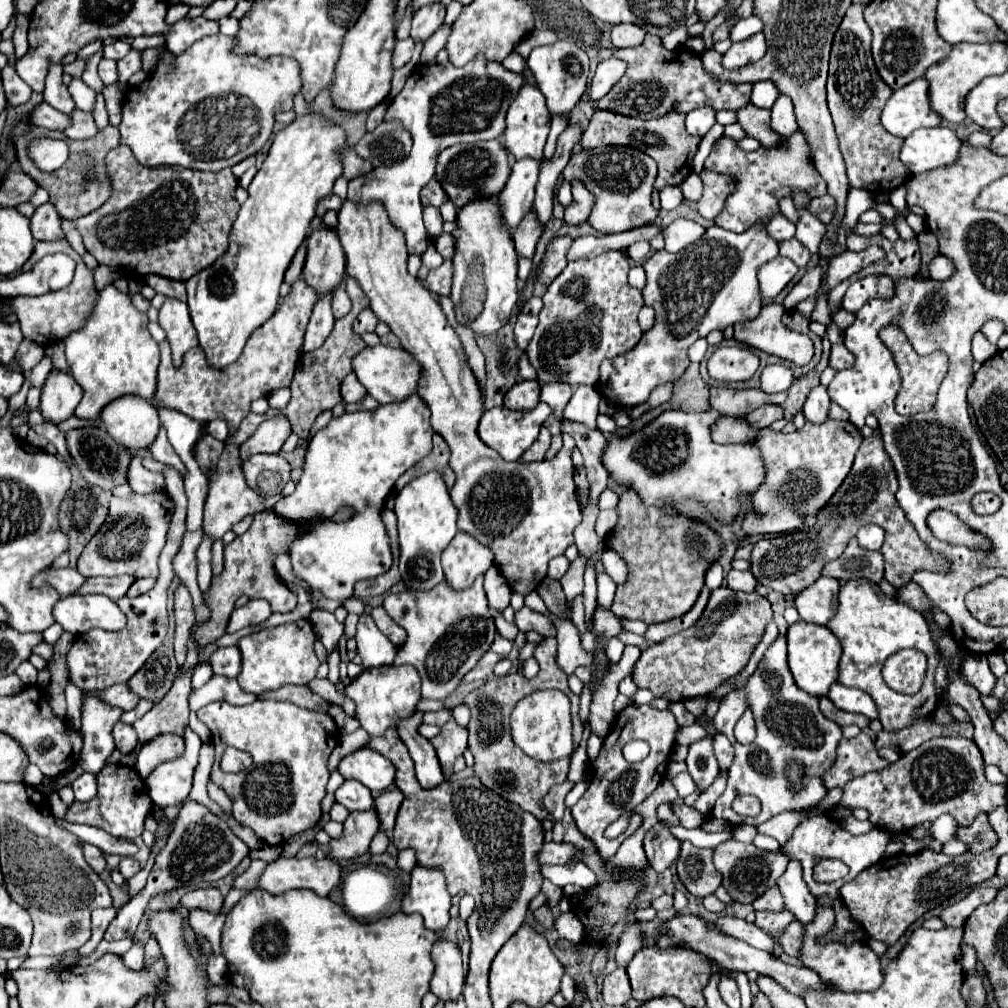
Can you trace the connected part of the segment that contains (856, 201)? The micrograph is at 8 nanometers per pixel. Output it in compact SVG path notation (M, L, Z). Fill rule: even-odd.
M850 188L846 202L846 213L840 226L846 230L854 228L858 222L860 212L870 210L872 206L874 206L872 194L864 192L864 190L858 190L858 188Z

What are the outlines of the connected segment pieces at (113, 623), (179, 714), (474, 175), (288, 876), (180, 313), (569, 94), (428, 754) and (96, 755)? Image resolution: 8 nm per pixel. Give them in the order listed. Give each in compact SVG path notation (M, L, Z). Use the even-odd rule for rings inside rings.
M72 594L60 598L54 606L54 618L66 632L74 636L84 634L92 628L114 632L126 626L126 616L118 604L102 594Z
M184 674L174 680L168 696L160 700L148 714L144 714L140 720L134 722L134 730L138 734L140 744L148 742L150 738L174 732L182 734L184 726L188 724L188 694L190 694L190 674Z
M488 140L480 144L456 144L440 152L436 164L436 178L448 198L456 204L456 208L462 208L464 204L478 198L494 198L502 192L510 172L510 158L500 140Z
M280 856L264 870L260 878L260 888L270 894L282 894L294 888L308 888L320 896L340 882L340 866L330 858L288 858Z
M166 298L164 306L160 308L158 324L164 328L166 338L168 338L170 346L172 346L174 364L180 366L182 356L190 348L194 348L198 344L196 330L192 326L186 302L180 302L180 300L174 300L174 298Z
M558 40L550 46L534 48L526 64L532 70L540 92L546 98L546 106L548 106L550 114L554 116L554 114L562 114L562 112L572 112L572 108L576 106L576 102L580 100L580 96L584 94L584 90L588 86L588 70L590 68L588 68L586 52L574 42Z
M418 711L418 714L414 714L410 720L402 722L400 738L406 744L410 756L416 764L416 778L418 778L420 786L434 788L444 782L444 776L442 776L442 770L440 770L440 764L438 764L438 758L436 758L436 752L434 752L430 740L426 740L424 736L416 732L418 724L422 724L423 715L423 712Z
M96 698L84 700L82 706L83 748L78 764L96 775L103 769L108 752L114 750L112 726L120 720L122 710L112 708Z

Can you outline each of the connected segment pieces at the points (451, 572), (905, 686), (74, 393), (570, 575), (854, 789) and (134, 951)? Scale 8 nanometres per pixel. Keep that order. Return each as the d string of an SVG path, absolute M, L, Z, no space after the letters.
M458 532L442 552L444 576L456 590L468 588L478 574L484 574L492 566L492 558L492 552L474 536Z
M900 650L884 662L884 682L902 694L916 694L926 672L926 656L920 650Z
M52 370L42 386L40 412L52 424L58 424L74 414L74 408L82 400L82 388L76 384L72 374Z
M576 558L570 564L570 570L566 572L566 576L560 580L560 584L564 588L564 594L566 594L566 608L570 614L576 596L582 594L582 572L584 572L584 562L580 558Z
M932 738L922 748L902 756L898 764L852 780L844 786L840 804L852 810L868 810L870 822L888 834L910 832L924 822L934 822L942 814L952 814L960 826L970 826L978 812L990 814L1000 804L1006 804L1006 788L988 782L982 764L982 754L972 740Z
M134 942L134 946L128 950L128 954L122 956L122 960L130 970L142 970L144 968L144 946Z

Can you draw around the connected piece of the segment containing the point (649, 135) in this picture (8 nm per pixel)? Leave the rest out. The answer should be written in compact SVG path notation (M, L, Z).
M596 110L588 128L584 130L582 148L620 144L620 146L632 146L632 148L642 150L648 156L652 156L658 164L658 178L656 178L654 192L652 192L652 204L656 210L660 210L658 192L668 184L678 186L684 182L684 178L692 172L692 158L694 158L698 144L702 140L700 136L688 136L688 132L684 128L684 118L686 118L684 114L670 112L670 114L656 118L656 120L640 120L640 118L628 118L622 114L614 114L608 110Z

